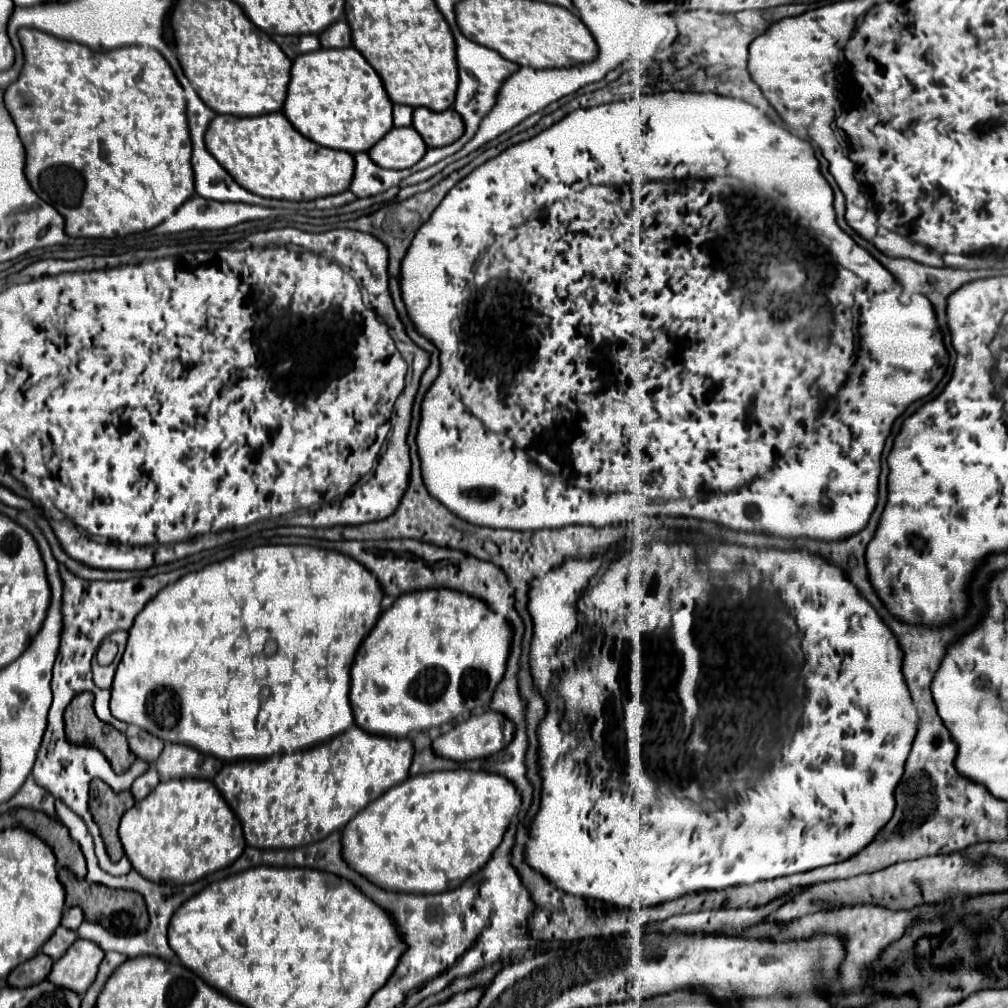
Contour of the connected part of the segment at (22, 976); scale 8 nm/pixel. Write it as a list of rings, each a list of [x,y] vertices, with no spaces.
[[[39,952],[35,958],[19,964],[19,968],[13,968],[7,976],[7,984],[11,988],[35,986],[47,978],[47,974],[51,972],[51,966],[53,966],[53,960],[43,952]]]

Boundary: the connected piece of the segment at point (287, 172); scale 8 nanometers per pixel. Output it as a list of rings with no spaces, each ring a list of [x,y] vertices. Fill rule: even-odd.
[[[281,112],[255,118],[217,114],[205,132],[205,146],[241,188],[257,196],[279,194],[281,198],[277,200],[315,200],[345,192],[355,168],[355,160],[349,152],[323,148],[307,140]],[[287,194],[301,194],[301,198],[285,198]]]

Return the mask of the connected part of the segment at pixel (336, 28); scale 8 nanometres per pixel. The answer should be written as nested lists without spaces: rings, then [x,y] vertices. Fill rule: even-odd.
[[[341,18],[335,24],[331,24],[327,30],[319,34],[321,48],[347,48],[351,46],[351,30],[347,22]]]

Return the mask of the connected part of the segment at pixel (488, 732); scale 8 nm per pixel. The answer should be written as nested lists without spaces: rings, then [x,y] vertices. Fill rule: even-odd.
[[[489,710],[481,716],[471,716],[469,720],[457,724],[449,732],[441,734],[439,738],[433,740],[431,748],[433,748],[435,756],[449,758],[449,760],[455,760],[455,762],[467,762],[467,760],[485,758],[485,756],[491,756],[491,754],[499,752],[501,748],[505,748],[511,742],[513,734],[515,734],[515,726],[505,716],[501,716],[499,712]]]

